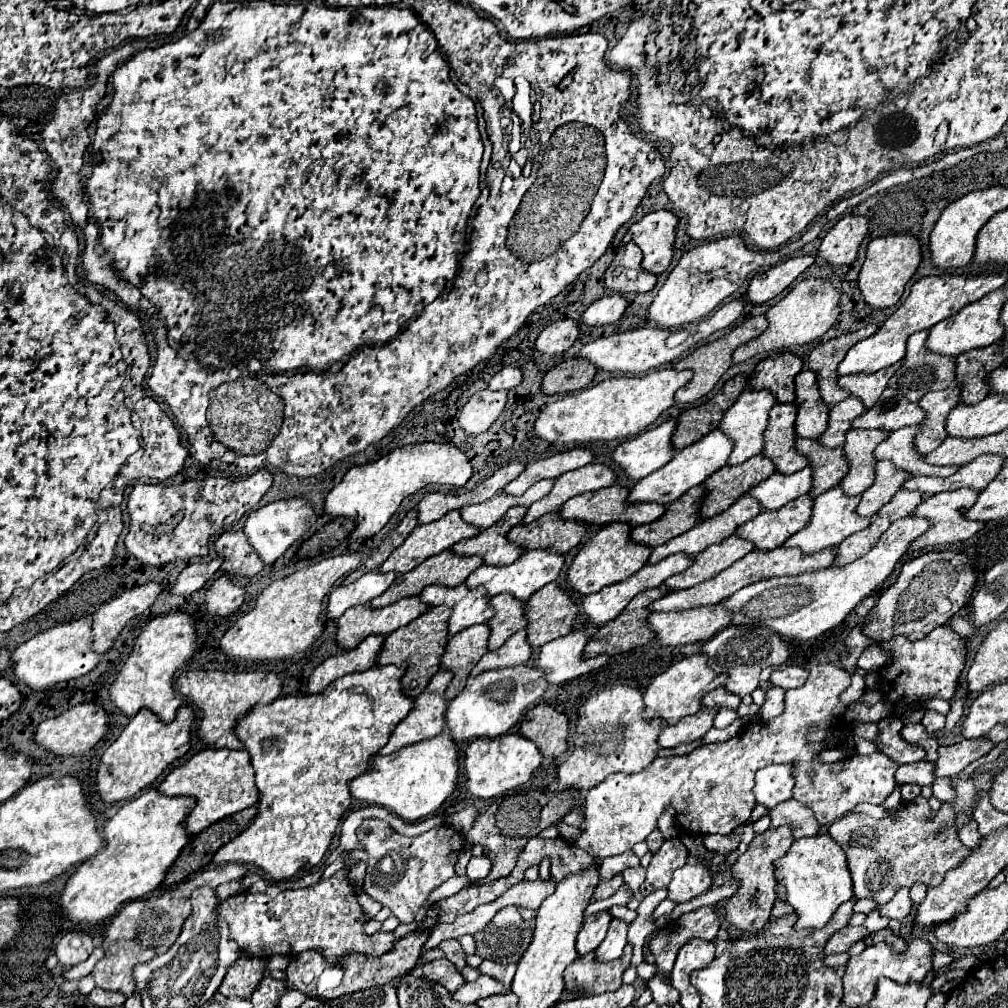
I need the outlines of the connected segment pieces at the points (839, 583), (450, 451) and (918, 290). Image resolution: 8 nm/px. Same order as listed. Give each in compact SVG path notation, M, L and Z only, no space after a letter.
M907 516L899 518L885 530L885 536L881 536L881 542L873 546L865 556L857 558L851 564L845 566L831 566L825 570L817 572L807 572L801 576L793 578L769 578L769 580L759 580L755 584L749 584L731 598L721 600L719 606L725 606L733 618L731 624L741 626L741 624L759 624L767 626L779 636L785 638L795 638L795 640L809 640L815 636L821 636L823 632L835 628L845 620L845 616L855 610L855 606L867 598L879 584L883 584L889 574L893 572L895 564L901 560L905 554L907 546L921 536L929 528L929 522L923 518Z
M423 442L423 444L409 444L403 448L397 448L389 456L383 456L377 462L369 462L363 466L351 468L343 480L331 488L331 492L325 496L323 512L333 518L353 518L357 522L353 534L349 534L349 542L371 538L377 534L393 516L397 506L403 498L409 494L421 490L427 484L453 484L463 486L471 478L471 464L467 456L449 444L435 444L435 442Z
M947 274L947 276L927 276L927 278L917 280L911 286L911 292L905 298L905 302L897 308L897 312L891 314L873 336L851 346L851 350L839 364L837 374L839 376L871 374L871 372L877 372L881 368L887 368L887 366L899 362L905 356L905 342L913 332L931 328L933 324L957 314L963 306L967 306L975 300L981 300L981 296L997 290L1005 280L1007 280L1005 274L987 274L987 276L951 276L951 274Z

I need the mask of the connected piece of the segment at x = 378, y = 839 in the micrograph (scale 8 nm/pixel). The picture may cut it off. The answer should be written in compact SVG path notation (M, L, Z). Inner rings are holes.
M377 818L363 820L357 828L357 838L369 854L363 890L381 906L391 908L403 924L415 922L415 916L429 894L455 874L457 856L463 848L463 836L451 826L433 828L419 836L401 836L385 820Z

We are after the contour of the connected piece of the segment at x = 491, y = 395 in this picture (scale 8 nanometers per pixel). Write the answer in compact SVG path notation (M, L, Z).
M479 390L475 392L467 404L459 410L459 424L469 434L481 434L485 432L499 412L503 410L507 402L507 392L491 392L491 390Z

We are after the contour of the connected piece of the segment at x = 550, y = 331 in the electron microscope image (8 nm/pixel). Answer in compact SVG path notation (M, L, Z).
M559 320L549 324L537 338L535 348L543 354L563 354L579 336L577 322L573 320Z

